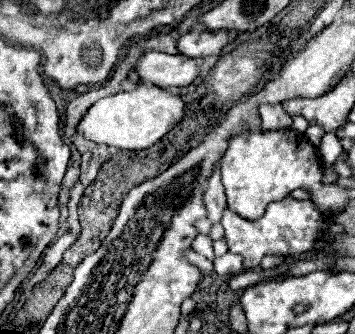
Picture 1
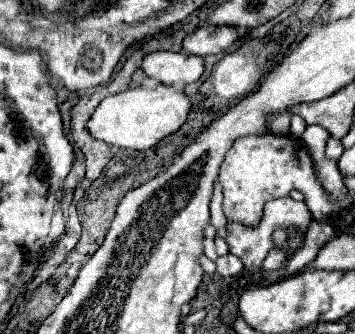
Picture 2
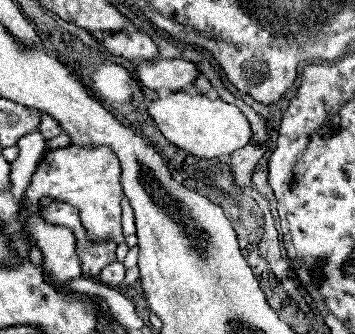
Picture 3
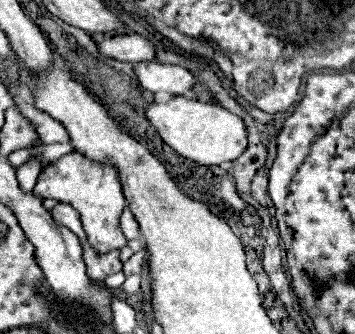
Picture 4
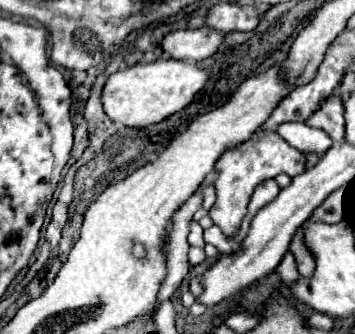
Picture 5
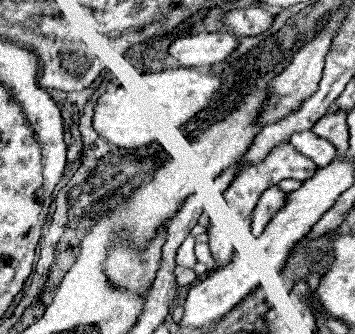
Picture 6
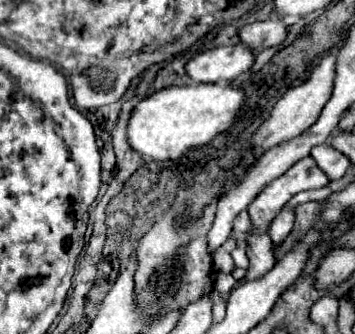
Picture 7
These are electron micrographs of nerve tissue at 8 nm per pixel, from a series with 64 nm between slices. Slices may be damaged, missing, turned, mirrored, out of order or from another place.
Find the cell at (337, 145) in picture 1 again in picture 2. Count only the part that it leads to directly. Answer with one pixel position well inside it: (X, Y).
(335, 149)

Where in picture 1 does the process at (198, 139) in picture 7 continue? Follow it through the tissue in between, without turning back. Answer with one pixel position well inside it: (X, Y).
(127, 120)

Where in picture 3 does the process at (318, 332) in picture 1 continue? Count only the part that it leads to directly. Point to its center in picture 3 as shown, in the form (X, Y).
(17, 332)

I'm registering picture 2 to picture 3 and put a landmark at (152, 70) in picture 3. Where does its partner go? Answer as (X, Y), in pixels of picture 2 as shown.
(194, 62)

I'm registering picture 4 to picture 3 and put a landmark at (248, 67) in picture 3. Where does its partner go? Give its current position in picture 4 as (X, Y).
(254, 75)

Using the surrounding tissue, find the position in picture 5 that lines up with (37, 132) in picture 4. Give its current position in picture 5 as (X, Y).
(304, 111)

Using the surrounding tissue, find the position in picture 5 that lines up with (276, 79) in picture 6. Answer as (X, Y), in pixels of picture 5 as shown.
(273, 73)

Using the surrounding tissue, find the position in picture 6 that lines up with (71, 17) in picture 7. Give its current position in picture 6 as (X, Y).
(48, 2)

